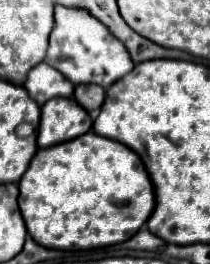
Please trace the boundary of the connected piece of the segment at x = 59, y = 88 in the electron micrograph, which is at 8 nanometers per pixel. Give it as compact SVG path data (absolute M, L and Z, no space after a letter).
M41 62L37 64L25 82L25 88L29 92L29 96L43 106L47 100L57 98L57 96L73 96L75 84L71 80L67 80L59 70L51 68L49 64Z

